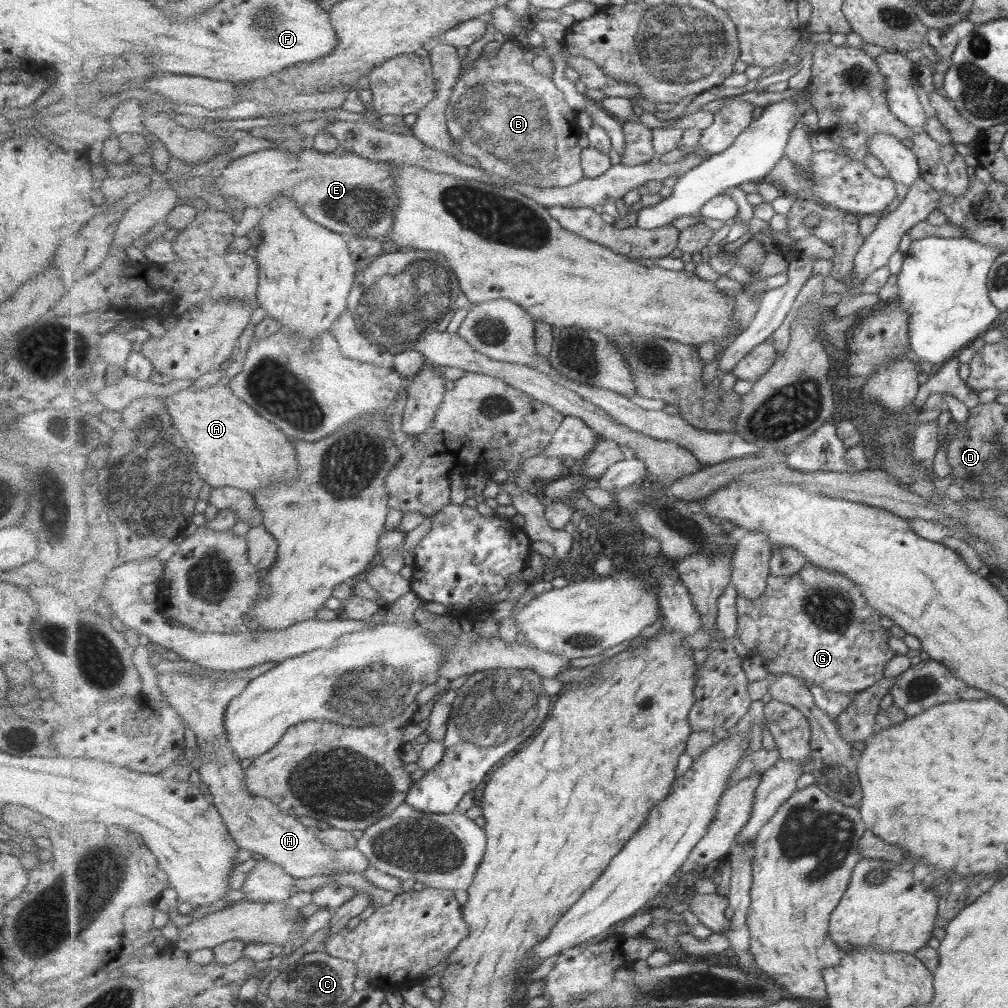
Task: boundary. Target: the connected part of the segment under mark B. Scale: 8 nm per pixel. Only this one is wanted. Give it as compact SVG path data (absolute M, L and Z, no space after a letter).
M513 37L506 41L503 41L501 49L496 54L496 57L490 59L475 59L472 65L468 65L467 68L462 70L459 82L453 89L452 100L447 107L446 117L448 120L448 129L452 134L452 137L456 140L456 146L463 153L474 156L481 166L488 173L497 174L497 176L503 176L503 178L509 178L509 180L517 180L517 182L527 182L531 186L539 186L539 188L557 188L557 187L569 187L577 185L577 182L585 179L584 167L582 166L582 150L579 146L579 140L577 139L580 134L583 134L583 130L579 130L577 127L577 114L578 111L574 110L565 101L563 92L555 86L555 82L550 76L543 76L535 70L532 63L525 62L523 58L523 52L525 47L521 45L518 38Z

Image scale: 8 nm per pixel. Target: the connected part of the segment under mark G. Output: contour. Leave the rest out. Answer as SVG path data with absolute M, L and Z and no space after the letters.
M807 561L793 576L768 578L768 588L755 600L737 594L736 597L737 637L763 660L769 658L770 675L789 674L805 678L806 685L815 684L824 690L857 694L876 684L883 677L883 668L893 652L887 648L886 628L879 626L879 613L868 605L860 593L857 583L841 573L834 573Z

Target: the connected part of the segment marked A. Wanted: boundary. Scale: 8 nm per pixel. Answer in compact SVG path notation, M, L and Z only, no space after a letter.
M217 382L206 389L195 389L187 386L175 394L166 397L168 410L173 412L173 424L181 434L185 434L185 442L195 454L197 472L213 487L232 486L253 491L272 485L275 481L296 481L299 476L299 462L295 446L287 440L287 436L259 412L255 412L247 402L237 398L229 384Z

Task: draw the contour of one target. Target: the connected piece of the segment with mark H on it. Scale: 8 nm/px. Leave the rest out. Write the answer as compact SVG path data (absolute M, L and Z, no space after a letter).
M158 672L158 687L166 698L171 707L174 707L178 714L182 716L183 722L193 731L198 742L198 747L203 752L202 765L198 774L202 782L207 784L208 790L213 797L213 801L217 806L217 810L224 816L225 824L228 826L229 832L233 838L239 843L241 849L250 850L261 854L265 859L269 859L275 864L280 864L291 876L296 878L307 878L310 876L324 874L325 870L333 870L337 868L340 873L341 869L345 869L346 873L363 873L370 865L370 860L358 848L344 848L343 850L335 850L331 846L327 846L315 831L307 828L296 816L283 813L277 806L267 800L254 795L248 788L246 783L246 769L241 766L241 758L236 756L231 745L229 745L229 737L227 737L227 729L225 729L225 717L227 710L230 710L230 704L233 698L236 698L251 684L247 679L219 679L215 677L203 677L181 672Z

